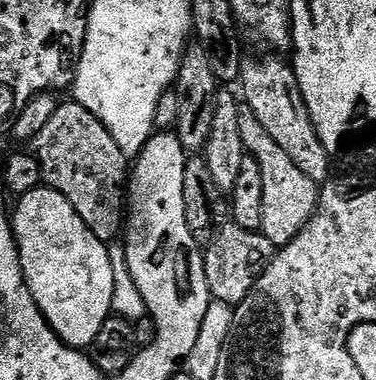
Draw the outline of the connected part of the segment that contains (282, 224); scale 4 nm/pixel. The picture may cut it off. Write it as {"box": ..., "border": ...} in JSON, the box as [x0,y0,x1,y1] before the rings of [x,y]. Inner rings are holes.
{"box":[240,108,319,248],"border":[[[247,108],[240,112],[240,140],[244,140],[246,153],[254,157],[256,164],[260,164],[260,176],[264,176],[264,220],[260,232],[272,240],[275,248],[287,246],[318,209],[319,183],[300,172],[291,157],[268,136],[267,129]]]}

